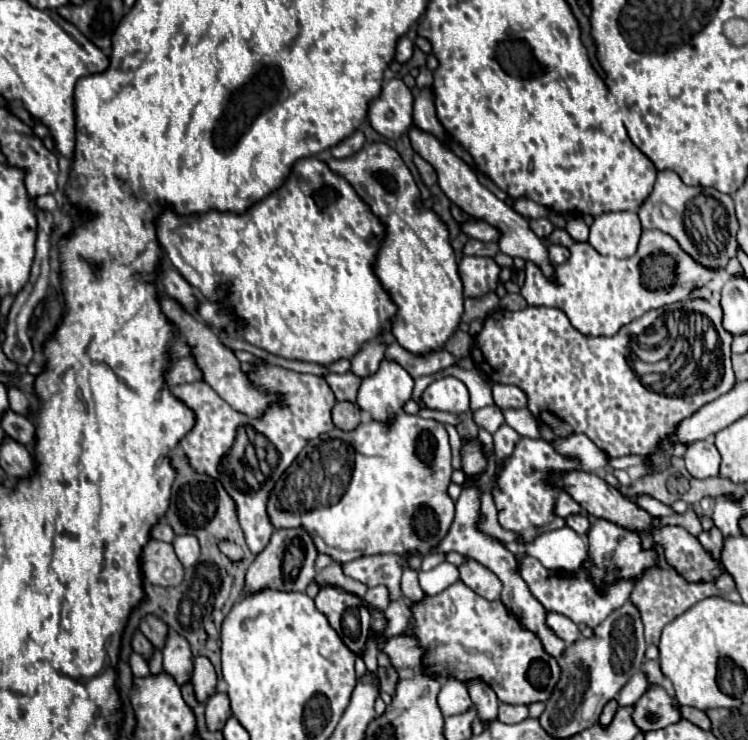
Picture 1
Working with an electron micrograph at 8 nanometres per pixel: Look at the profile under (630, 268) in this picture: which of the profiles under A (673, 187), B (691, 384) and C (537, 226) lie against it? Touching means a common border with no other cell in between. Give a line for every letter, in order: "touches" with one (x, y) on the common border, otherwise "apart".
A: touches (683, 250)
B: touches (603, 335)
C: touches (551, 233)

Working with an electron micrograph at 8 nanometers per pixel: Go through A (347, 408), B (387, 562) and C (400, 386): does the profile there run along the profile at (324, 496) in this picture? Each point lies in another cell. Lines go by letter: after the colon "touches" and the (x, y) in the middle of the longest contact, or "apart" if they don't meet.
A: touches (351, 429)
B: touches (375, 554)
C: touches (384, 422)

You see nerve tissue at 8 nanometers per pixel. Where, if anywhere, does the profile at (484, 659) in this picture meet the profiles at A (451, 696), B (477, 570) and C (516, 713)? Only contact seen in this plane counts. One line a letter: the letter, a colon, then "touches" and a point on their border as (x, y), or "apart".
A: touches (454, 679)
B: touches (477, 593)
C: touches (513, 704)

